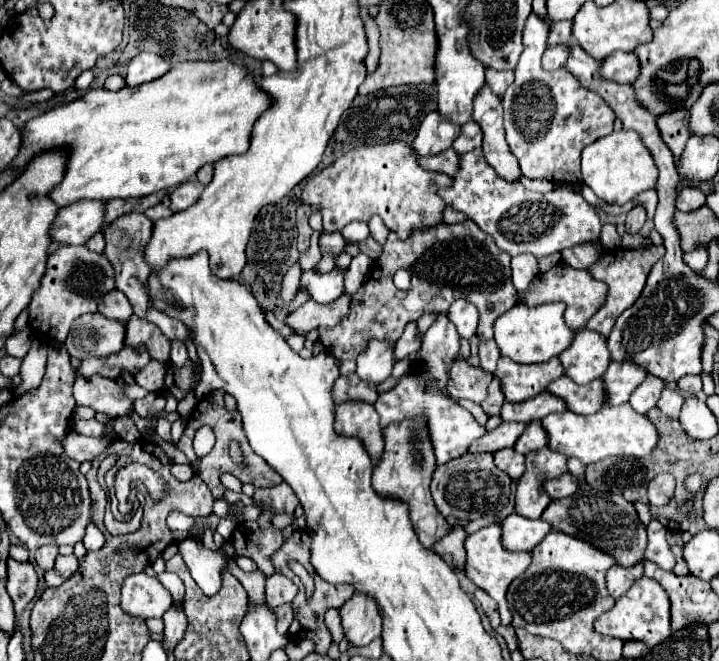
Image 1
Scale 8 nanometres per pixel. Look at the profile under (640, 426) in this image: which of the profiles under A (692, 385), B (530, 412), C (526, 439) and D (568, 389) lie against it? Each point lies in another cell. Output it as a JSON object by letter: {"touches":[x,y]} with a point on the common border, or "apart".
{"A":"apart","B":{"touches":[552,413]},"C":{"touches":[545,432]},"D":{"touches":[583,414]}}

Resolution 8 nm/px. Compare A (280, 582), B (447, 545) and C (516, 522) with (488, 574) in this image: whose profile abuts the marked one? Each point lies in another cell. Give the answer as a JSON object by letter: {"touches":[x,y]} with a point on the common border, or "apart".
{"A":"apart","B":{"touches":[464,552]},"C":{"touches":[503,546]}}

